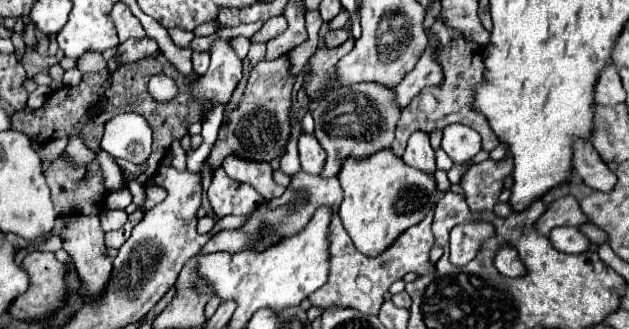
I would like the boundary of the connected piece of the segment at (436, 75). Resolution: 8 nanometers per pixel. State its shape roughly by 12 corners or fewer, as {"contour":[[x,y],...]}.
{"contour":[[430,41],[418,65],[392,91],[400,111],[426,85],[442,83]]}

